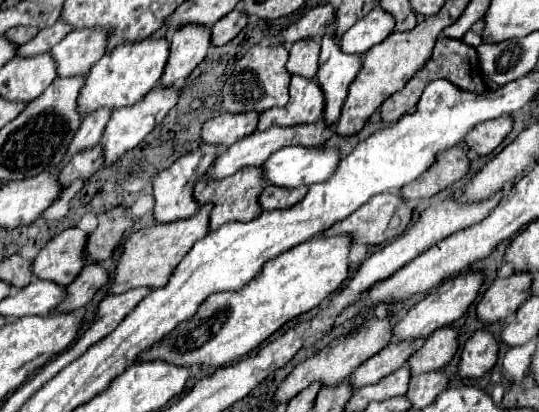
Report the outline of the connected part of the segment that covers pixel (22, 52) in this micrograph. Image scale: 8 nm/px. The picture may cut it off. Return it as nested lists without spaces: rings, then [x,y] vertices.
[[[58,20],[56,24],[52,24],[50,28],[44,28],[36,34],[36,38],[32,38],[30,42],[18,46],[18,56],[36,56],[42,52],[48,52],[50,48],[54,48],[54,44],[58,44],[68,32],[70,32],[70,24],[66,24],[64,20]]]

